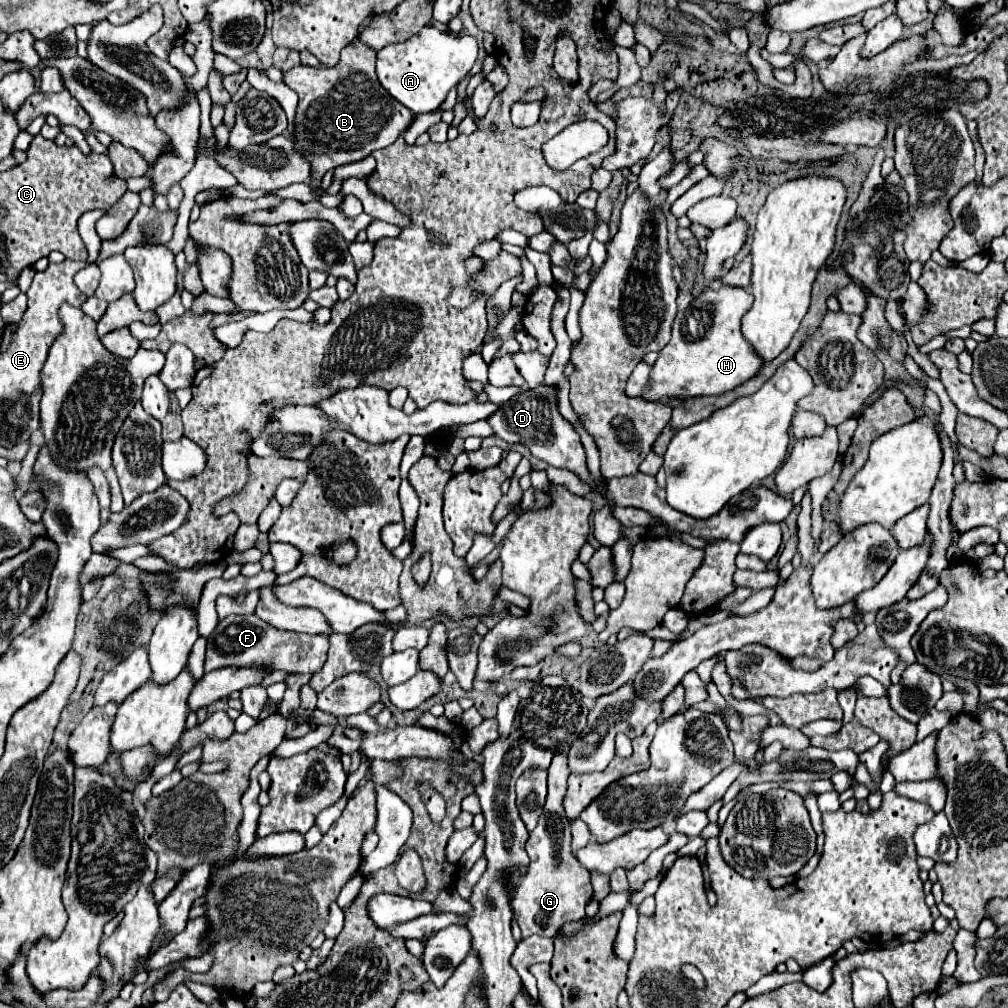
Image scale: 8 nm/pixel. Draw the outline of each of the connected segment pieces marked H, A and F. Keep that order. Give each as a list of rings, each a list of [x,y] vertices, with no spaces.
[[[723,284],[717,290],[707,288],[699,298],[695,298],[693,306],[709,310],[713,314],[713,326],[699,340],[687,340],[681,330],[681,322],[673,326],[673,336],[669,344],[659,352],[659,358],[653,364],[651,378],[655,386],[651,388],[651,392],[643,394],[643,398],[659,400],[663,396],[691,398],[723,394],[759,372],[759,366],[763,362],[753,350],[753,344],[741,332],[741,318],[751,310],[753,294],[745,288]]]
[[[425,26],[423,34],[417,34],[413,38],[399,44],[389,44],[377,54],[377,78],[381,86],[403,106],[407,106],[413,114],[427,114],[437,110],[443,100],[447,98],[449,90],[455,88],[463,78],[469,76],[473,64],[477,60],[477,40],[473,36],[457,36],[449,32],[441,32],[435,26]]]
[[[255,614],[249,616],[227,616],[219,620],[217,628],[207,640],[207,658],[205,670],[217,670],[225,666],[259,666],[271,664],[273,670],[287,670],[287,672],[311,672],[315,674],[321,670],[327,658],[329,638],[323,634],[289,634],[283,630],[273,630],[269,624],[261,622]]]

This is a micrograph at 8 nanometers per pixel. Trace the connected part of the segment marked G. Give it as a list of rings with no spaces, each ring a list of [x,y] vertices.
[[[557,752],[549,766],[549,794],[543,808],[543,816],[533,832],[529,832],[527,854],[529,866],[525,874],[509,876],[509,900],[513,914],[517,916],[517,924],[523,932],[523,938],[533,934],[553,938],[565,922],[581,920],[585,916],[585,906],[593,896],[591,876],[571,852],[571,820],[565,816],[563,800],[567,794],[567,754]]]

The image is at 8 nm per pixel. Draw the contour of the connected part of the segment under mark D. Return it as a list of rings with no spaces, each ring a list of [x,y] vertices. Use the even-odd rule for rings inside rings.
[[[541,384],[537,388],[529,388],[529,390],[515,394],[511,400],[499,404],[497,412],[493,412],[487,418],[487,422],[491,424],[493,432],[499,438],[503,438],[507,444],[525,444],[535,458],[545,460],[547,464],[557,466],[557,468],[567,468],[567,470],[579,474],[581,480],[585,480],[587,484],[591,484],[595,488],[591,474],[587,470],[587,464],[585,464],[585,450],[579,440],[579,434],[575,432],[573,424],[569,420],[565,420],[559,412],[555,386]]]

